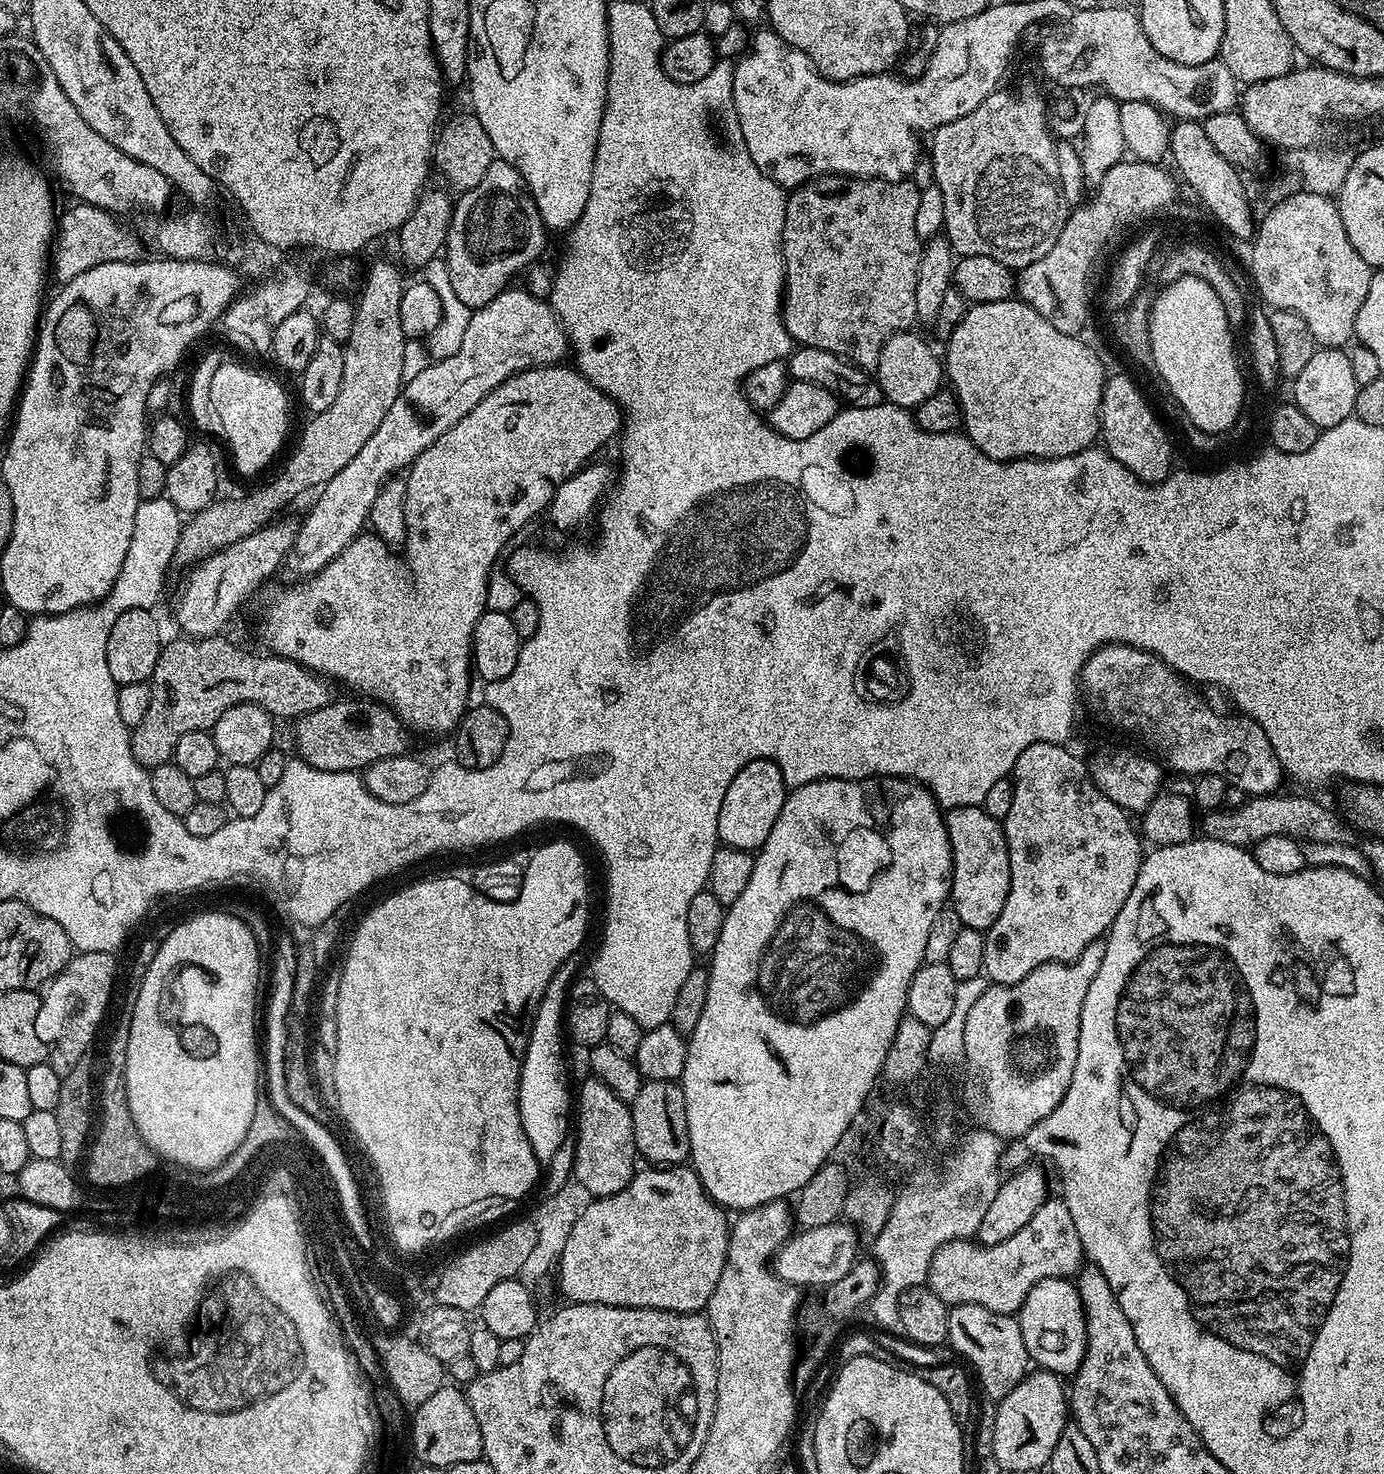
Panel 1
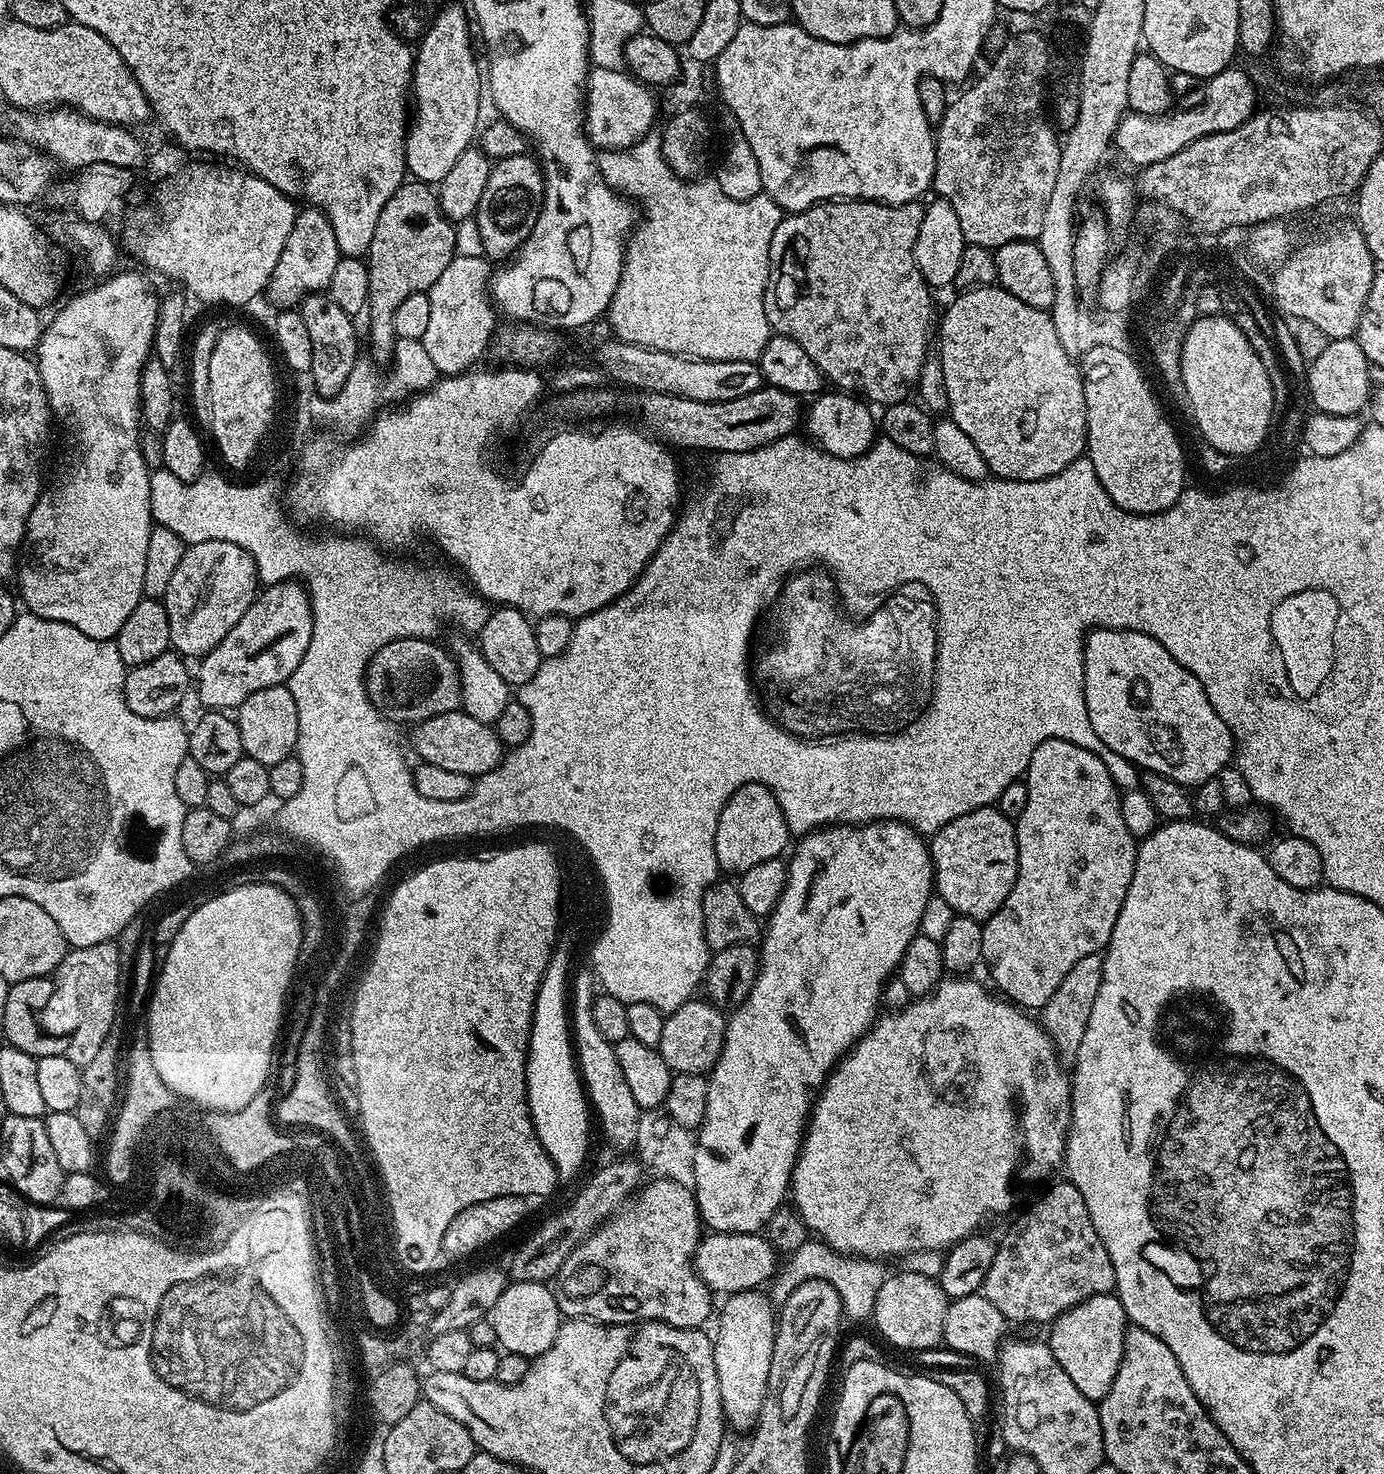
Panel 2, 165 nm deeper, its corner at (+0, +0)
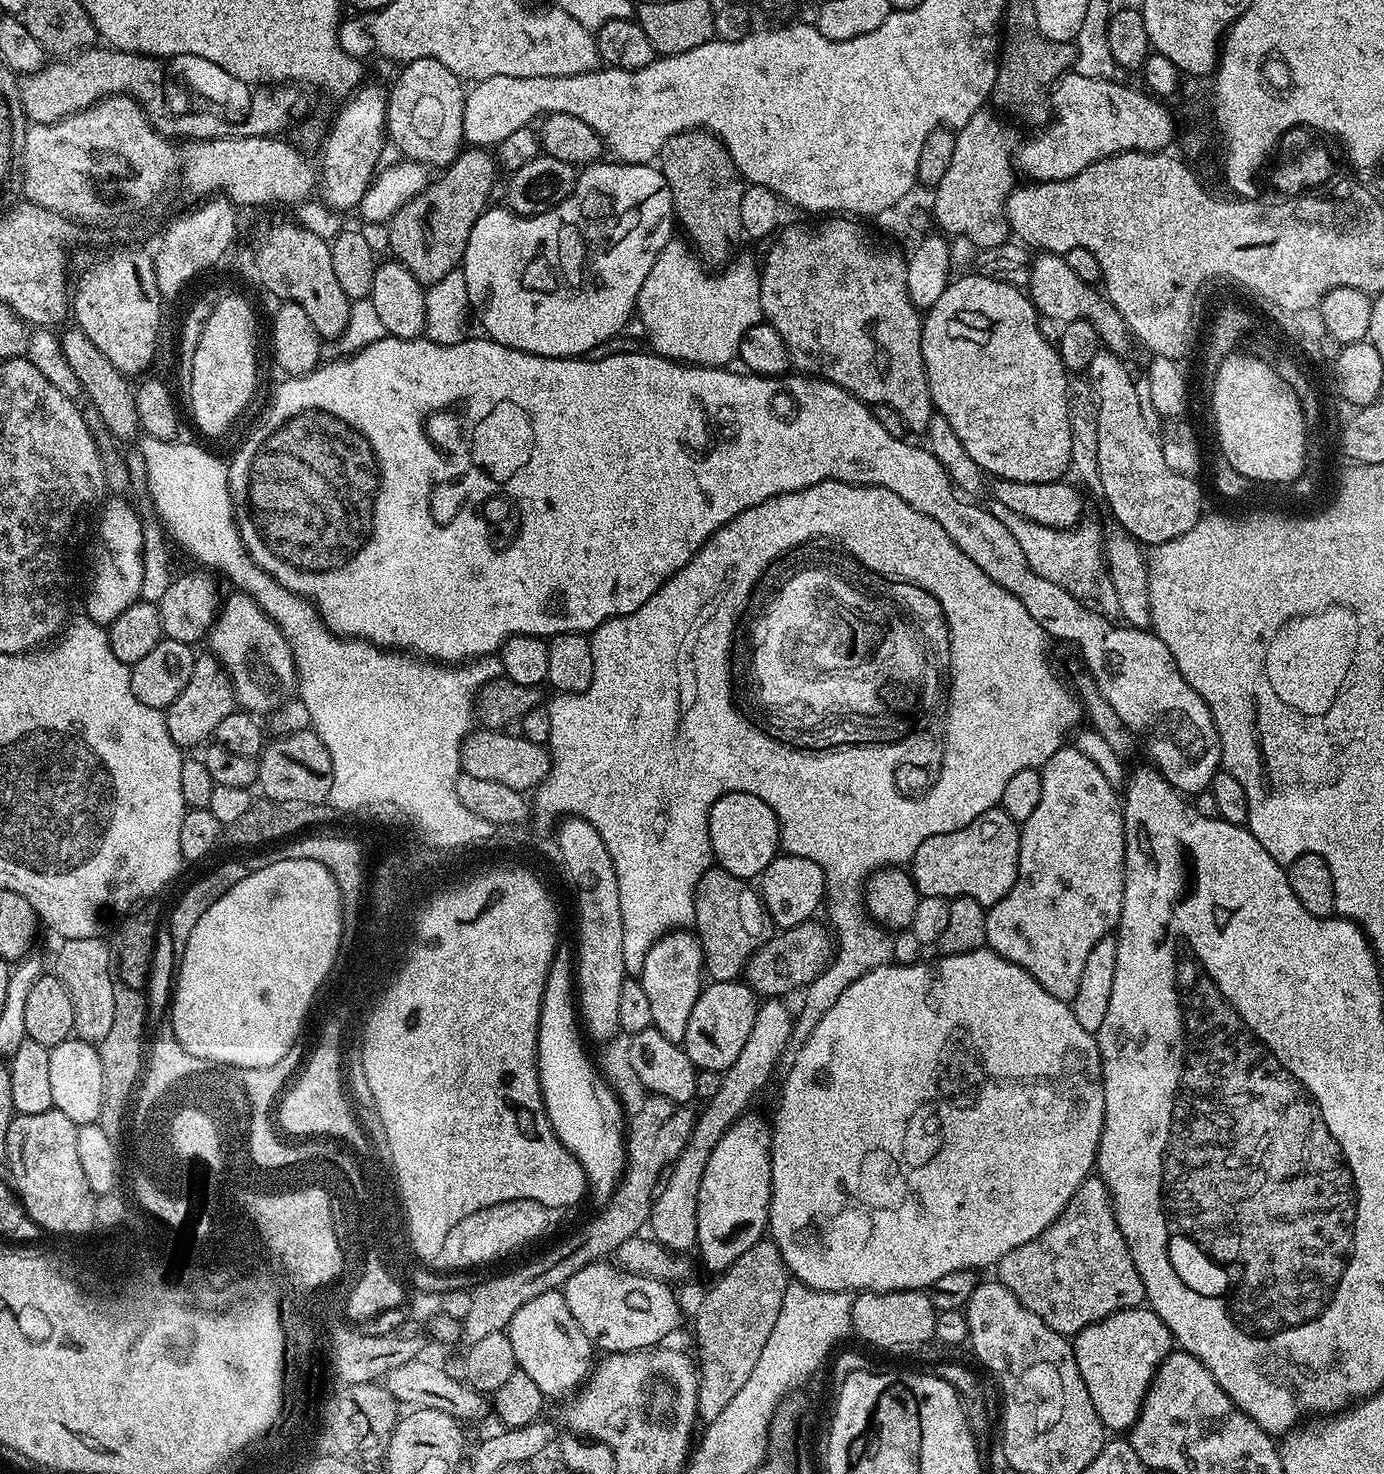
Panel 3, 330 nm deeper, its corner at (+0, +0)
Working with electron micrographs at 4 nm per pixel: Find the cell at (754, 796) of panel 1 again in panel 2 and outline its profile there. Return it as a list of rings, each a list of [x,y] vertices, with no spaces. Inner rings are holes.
[[[765,784],[742,786],[736,789],[726,806],[722,806],[722,814],[718,818],[718,830],[714,838],[717,869],[724,874],[739,874],[761,862],[770,862],[781,855],[780,851],[787,846],[788,840],[788,823],[782,806],[778,806],[776,793]]]

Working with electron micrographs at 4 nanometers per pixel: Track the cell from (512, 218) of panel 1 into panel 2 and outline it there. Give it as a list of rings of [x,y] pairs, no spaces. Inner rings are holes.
[[[525,154],[495,161],[490,182],[486,182],[486,190],[482,190],[482,198],[474,217],[476,232],[484,247],[483,255],[493,261],[503,256],[511,257],[524,245],[543,209],[544,170],[540,167],[539,159],[535,155]]]

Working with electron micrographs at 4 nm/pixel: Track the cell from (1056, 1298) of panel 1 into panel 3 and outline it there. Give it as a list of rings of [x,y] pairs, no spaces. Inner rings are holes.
[[[1147,1306],[1118,1310],[1076,1333],[1072,1349],[1078,1362],[1078,1374],[1082,1374],[1082,1382],[1086,1382],[1086,1390],[1090,1390],[1090,1402],[1094,1402],[1094,1410],[1098,1410],[1098,1418],[1102,1418],[1109,1433],[1124,1434],[1131,1429],[1144,1405],[1144,1395],[1152,1384],[1156,1369],[1173,1348],[1172,1331]]]

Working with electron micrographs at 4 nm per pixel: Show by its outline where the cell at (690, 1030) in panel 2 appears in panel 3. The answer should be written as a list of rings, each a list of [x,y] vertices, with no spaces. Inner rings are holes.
[[[739,979],[705,983],[694,1002],[682,1041],[684,1053],[693,1066],[701,1072],[724,1073],[734,1058],[742,1054],[742,1046],[746,1046],[746,1038],[750,1038],[754,1026],[757,1007],[758,1000],[752,989]]]

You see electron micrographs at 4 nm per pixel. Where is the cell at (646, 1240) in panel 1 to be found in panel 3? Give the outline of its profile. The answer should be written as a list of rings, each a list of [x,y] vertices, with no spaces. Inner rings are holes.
[[[597,1262],[578,1270],[562,1291],[574,1322],[601,1353],[643,1352],[657,1347],[680,1324],[680,1304],[669,1285],[653,1276],[631,1276],[612,1262]]]

